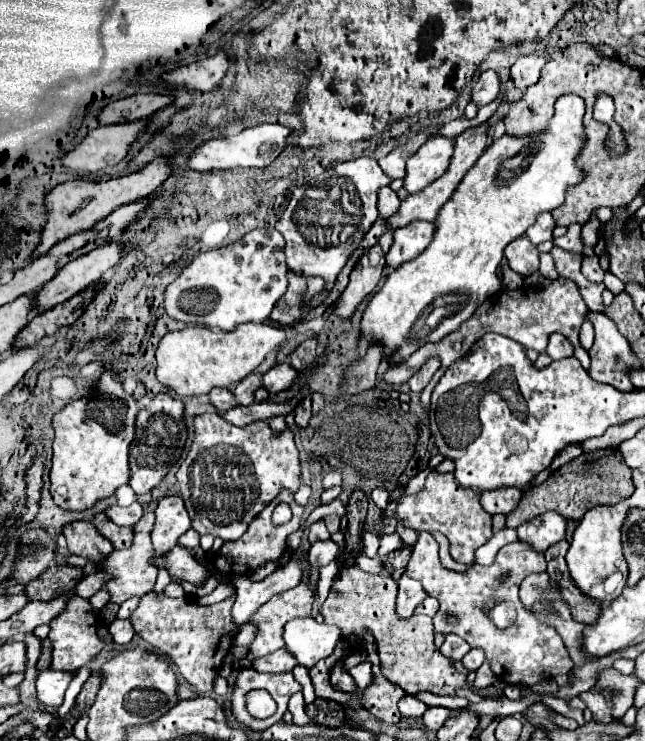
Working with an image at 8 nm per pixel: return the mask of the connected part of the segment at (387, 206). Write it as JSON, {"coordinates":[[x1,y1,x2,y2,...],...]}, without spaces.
{"coordinates":[[384,186,378,190,378,212,382,218,390,218,400,208,400,198,396,192,390,190,390,186]]}

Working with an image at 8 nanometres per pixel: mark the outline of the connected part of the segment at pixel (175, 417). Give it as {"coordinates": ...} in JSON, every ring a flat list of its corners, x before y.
{"coordinates":[[158,394,148,408,142,408,136,418,136,436,130,446,130,488,136,494,146,494,166,476,170,466,178,460,180,450,186,442,186,426,182,422,184,404,170,398,168,394]]}

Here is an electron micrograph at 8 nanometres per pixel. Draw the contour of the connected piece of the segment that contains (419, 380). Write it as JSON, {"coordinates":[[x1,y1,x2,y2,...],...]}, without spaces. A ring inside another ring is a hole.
{"coordinates":[[436,358,428,360,428,362,408,380,410,390,412,390,412,392,422,392,438,368,440,368,440,360,436,360]]}

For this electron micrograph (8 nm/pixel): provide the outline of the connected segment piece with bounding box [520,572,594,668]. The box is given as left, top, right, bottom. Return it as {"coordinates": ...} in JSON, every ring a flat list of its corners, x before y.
{"coordinates":[[530,574,522,586,520,586,520,602,530,608,540,622,548,622,550,626,556,628,556,632,562,636,570,658,574,664,580,668,594,658,588,658,584,650,580,650,580,634,584,634,584,624,578,624,572,620,570,610,566,602,560,602,558,596,550,596,550,582,548,574]]}

